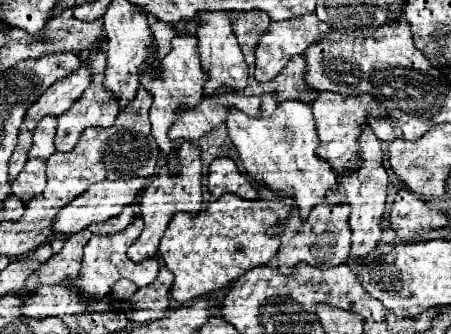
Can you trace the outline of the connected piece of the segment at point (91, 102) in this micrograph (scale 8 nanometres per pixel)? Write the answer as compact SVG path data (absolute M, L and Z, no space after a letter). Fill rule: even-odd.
M96 53L96 55L90 55L90 65L92 65L92 73L94 73L94 79L92 79L92 85L88 87L88 91L84 91L84 95L66 111L58 117L58 131L56 131L56 151L72 151L72 147L76 145L76 139L80 137L80 133L86 129L86 127L110 127L114 121L116 121L116 115L118 115L118 109L120 105L118 99L108 93L108 89L104 89L104 69L106 69L106 55L104 53Z

